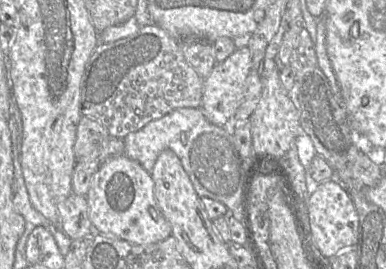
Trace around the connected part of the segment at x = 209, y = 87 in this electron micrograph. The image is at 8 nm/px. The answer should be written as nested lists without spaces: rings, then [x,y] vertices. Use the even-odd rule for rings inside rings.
[[[248,46],[242,47],[236,49],[223,62],[215,64],[209,76],[205,78],[200,108],[210,123],[217,126],[230,126],[242,100],[250,64],[250,49]]]

